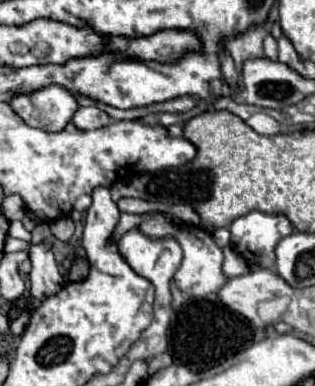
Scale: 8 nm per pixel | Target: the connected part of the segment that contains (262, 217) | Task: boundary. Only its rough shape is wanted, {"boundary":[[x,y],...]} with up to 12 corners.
{"boundary":[[251,211],[229,231],[251,267],[271,269],[293,233],[283,215]]}

